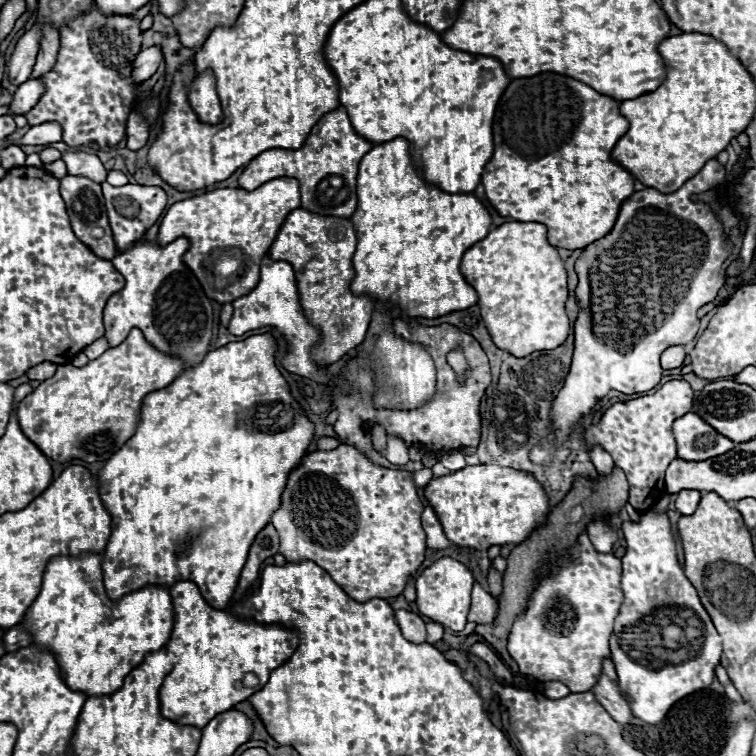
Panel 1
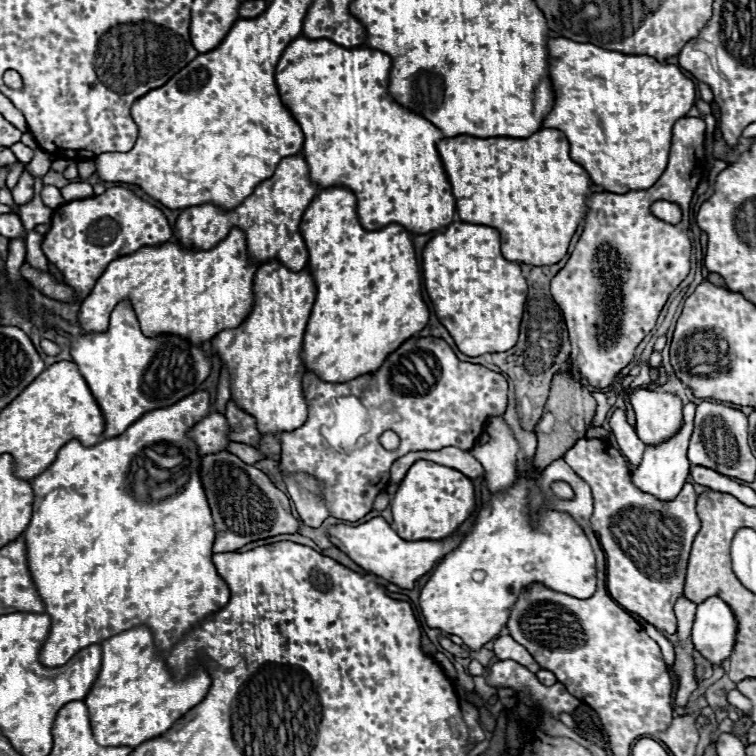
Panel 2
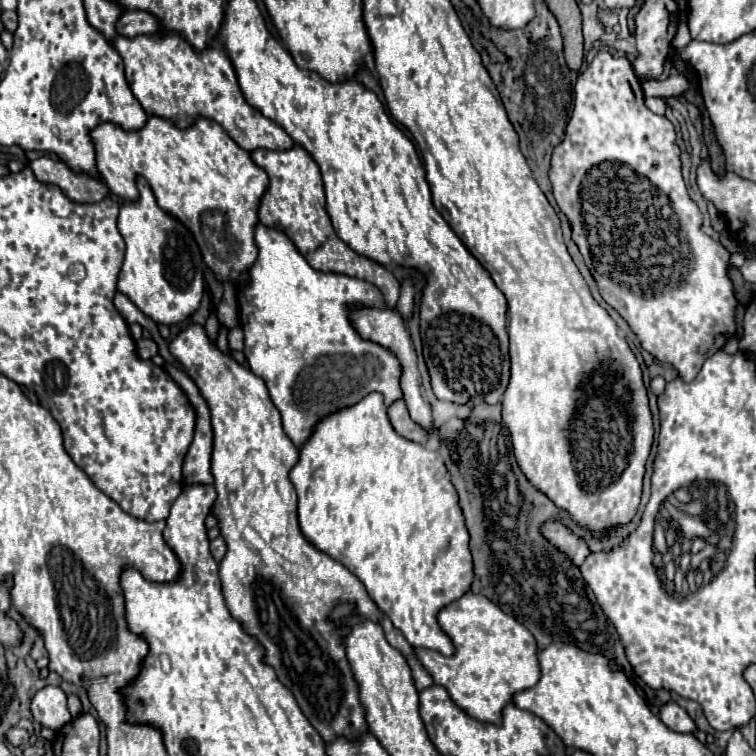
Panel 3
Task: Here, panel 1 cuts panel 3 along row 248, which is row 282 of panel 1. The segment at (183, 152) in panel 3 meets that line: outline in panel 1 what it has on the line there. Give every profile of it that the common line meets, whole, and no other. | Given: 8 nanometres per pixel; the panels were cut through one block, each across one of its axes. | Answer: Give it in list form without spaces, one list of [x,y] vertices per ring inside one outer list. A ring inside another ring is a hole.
[[[286,176],[270,180],[256,190],[212,190],[172,204],[160,224],[158,242],[168,244],[178,236],[186,236],[190,240],[190,252],[186,252],[184,260],[186,266],[196,274],[206,296],[220,304],[234,302],[238,296],[244,296],[258,284],[262,256],[268,254],[286,216],[300,206],[300,184],[296,178]],[[222,258],[228,264],[226,274],[216,270],[216,266],[222,264]],[[234,262],[236,268],[230,272],[230,264],[234,266]]]

